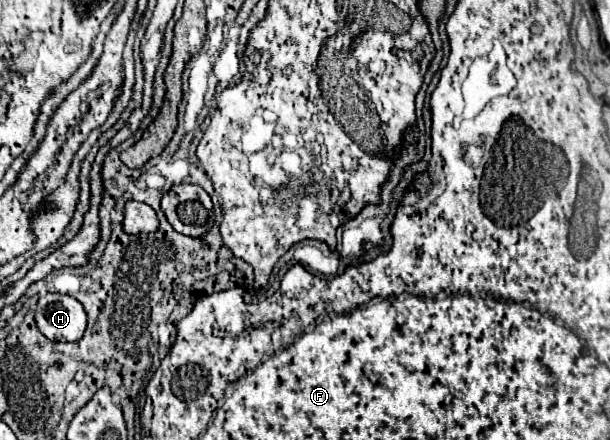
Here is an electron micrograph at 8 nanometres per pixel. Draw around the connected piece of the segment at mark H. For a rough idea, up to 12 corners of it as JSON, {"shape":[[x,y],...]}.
{"shape":[[46,294],[36,324],[54,342],[86,330],[84,306],[68,294]]}

